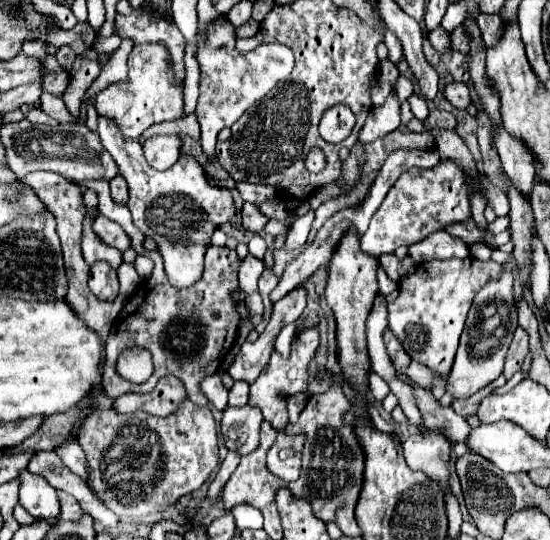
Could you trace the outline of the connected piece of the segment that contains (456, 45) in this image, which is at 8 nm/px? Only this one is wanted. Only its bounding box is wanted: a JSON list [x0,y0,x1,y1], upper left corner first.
[452,26,470,55]

